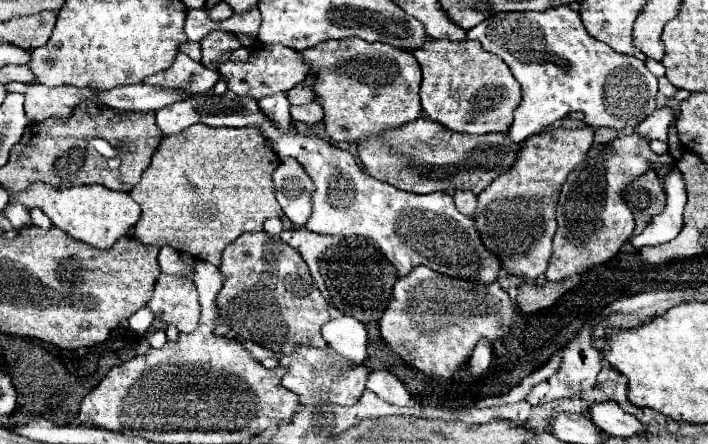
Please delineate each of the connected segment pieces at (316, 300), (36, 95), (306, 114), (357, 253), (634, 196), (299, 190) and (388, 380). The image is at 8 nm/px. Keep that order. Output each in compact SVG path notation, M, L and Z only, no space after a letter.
M242 234L222 252L220 270L224 274L224 288L218 294L220 318L232 326L238 338L264 344L280 354L290 354L298 344L326 346L320 328L330 320L328 302L310 278L300 254L278 236Z
M30 84L26 88L26 104L24 104L24 112L28 122L32 124L40 124L48 118L58 118L58 120L66 120L68 116L72 116L74 108L84 102L90 100L96 104L96 100L92 100L92 88L76 88L76 86L44 86L44 84Z
M312 102L312 104L306 104L306 106L292 106L292 118L294 120L314 124L314 122L320 122L322 116L324 116L324 110L320 108L318 102Z
M338 244L336 254L326 260L324 264L320 264L322 270L322 278L330 290L330 300L332 304L340 310L346 312L348 316L354 316L360 322L372 322L372 320L380 320L382 312L386 310L388 298L392 294L392 286L398 278L396 268L392 264L388 264L388 260L378 254L376 248L372 246L364 246L364 244Z
M648 170L646 174L638 176L628 186L628 190L624 188L622 194L624 194L624 200L626 200L628 208L634 214L634 220L636 220L634 234L640 234L648 226L652 216L660 214L666 206L662 182L660 182L660 178L656 176L654 170Z
M284 158L272 172L272 180L282 212L294 226L304 226L312 208L312 178L302 170L300 162Z
M386 370L370 372L366 388L372 390L374 394L378 394L380 398L384 398L386 402L392 402L392 404L398 404L398 406L420 406L418 402L414 402L410 398L410 394L402 386L402 382L394 374L390 374Z

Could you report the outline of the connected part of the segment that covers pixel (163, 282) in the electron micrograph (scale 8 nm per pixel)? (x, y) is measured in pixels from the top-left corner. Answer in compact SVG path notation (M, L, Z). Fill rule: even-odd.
M160 274L148 308L158 320L178 326L180 332L192 332L198 326L200 306L196 286L184 276Z

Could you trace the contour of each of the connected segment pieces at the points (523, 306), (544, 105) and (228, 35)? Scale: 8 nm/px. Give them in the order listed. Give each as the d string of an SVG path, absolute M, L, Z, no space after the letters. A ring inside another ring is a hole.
M580 274L570 276L562 282L544 282L544 284L536 284L534 280L524 280L518 288L516 302L522 312L544 310L544 308L552 306L568 290L566 282L580 282Z
M558 6L544 12L504 12L468 30L468 40L478 40L486 52L502 58L522 86L522 102L516 108L514 122L508 130L512 142L524 142L528 136L542 132L550 124L566 118L570 112L580 111L584 112L585 124L598 126L594 132L594 144L606 144L618 136L616 130L624 130L628 126L636 128L656 108L654 98L658 94L658 82L664 96L672 98L678 92L664 76L656 80L646 64L636 60L636 56L624 56L608 48L604 42L590 38L580 20L580 14L570 6Z
M212 31L206 38L200 40L202 46L202 64L212 66L220 64L222 60L230 60L232 52L242 48L242 42L233 32Z

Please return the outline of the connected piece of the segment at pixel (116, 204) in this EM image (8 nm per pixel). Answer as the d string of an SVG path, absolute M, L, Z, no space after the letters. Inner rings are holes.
M36 180L28 190L18 192L8 200L8 204L24 204L26 208L40 208L54 226L64 230L76 240L92 244L94 248L112 248L120 236L126 236L128 230L140 218L140 206L132 200L130 194L104 188L100 184L92 186L72 186L72 188L52 188L42 180Z

